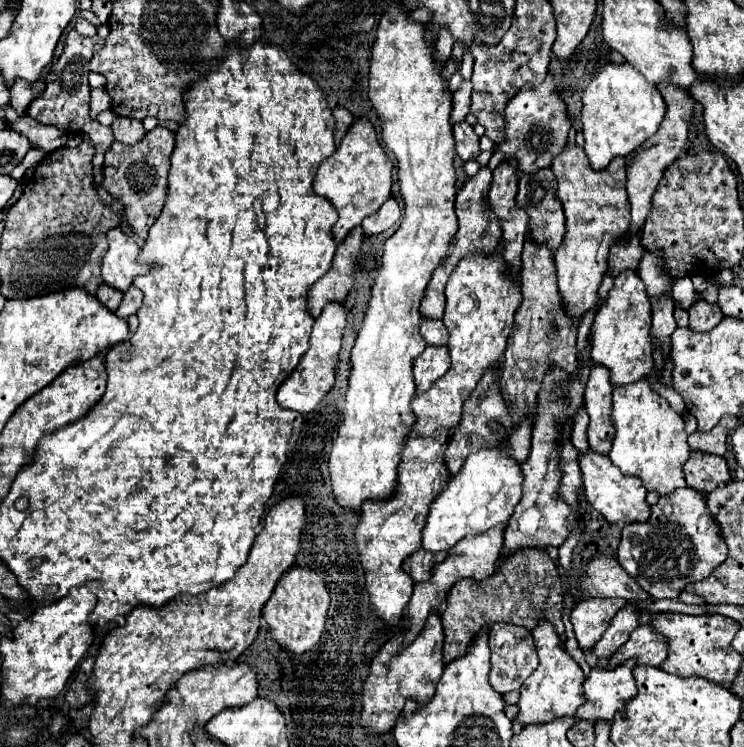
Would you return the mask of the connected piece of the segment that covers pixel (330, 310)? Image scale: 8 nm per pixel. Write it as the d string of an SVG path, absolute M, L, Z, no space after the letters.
M342 304L324 306L322 314L316 318L314 328L312 328L310 350L302 356L296 370L278 388L276 398L278 398L280 406L284 406L288 410L294 410L294 412L300 412L300 414L308 414L328 394L328 390L334 386L334 378L336 378L336 362L338 362L338 352L340 352L340 344L342 344L344 326L346 326L344 306Z

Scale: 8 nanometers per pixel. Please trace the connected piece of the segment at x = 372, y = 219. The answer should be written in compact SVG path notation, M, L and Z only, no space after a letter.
M390 198L388 202L382 204L382 208L368 216L364 222L362 222L362 230L366 236L372 236L372 234L380 234L380 232L386 232L388 228L392 228L398 220L400 220L402 212L400 212L400 206L394 198Z

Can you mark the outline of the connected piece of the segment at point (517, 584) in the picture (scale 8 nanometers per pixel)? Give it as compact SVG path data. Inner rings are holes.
M522 548L516 550L510 558L502 558L498 570L482 580L460 580L450 590L450 596L446 600L446 610L442 614L444 624L444 664L450 660L456 660L464 656L470 642L482 632L482 628L488 628L496 622L506 624L520 624L526 628L536 626L538 618L544 618L552 622L562 642L566 642L564 636L564 624L562 624L562 580L560 574L548 556L546 550L538 548Z

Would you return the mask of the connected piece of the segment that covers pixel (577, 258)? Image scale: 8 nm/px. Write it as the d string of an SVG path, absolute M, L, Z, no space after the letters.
M580 146L564 148L552 162L554 176L558 180L558 198L566 214L566 234L560 252L556 252L558 288L564 296L564 308L576 322L598 302L598 286L602 284L606 260L610 248L624 236L630 226L630 202L626 194L626 160L614 158L608 168L594 172L588 164L588 156Z

